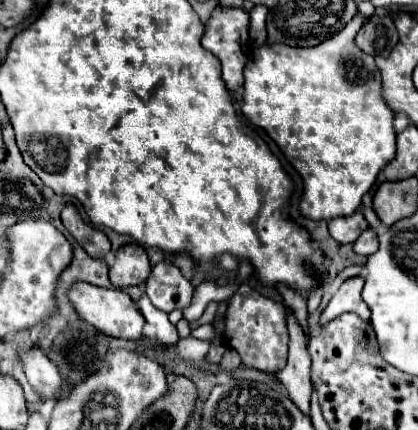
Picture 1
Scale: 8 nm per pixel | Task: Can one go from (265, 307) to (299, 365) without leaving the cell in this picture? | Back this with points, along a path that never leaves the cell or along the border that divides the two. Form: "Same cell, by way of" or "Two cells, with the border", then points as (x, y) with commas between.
Two cells, with the border (271, 375), (276, 371), (282, 370), (287, 365), (288, 362), (289, 333), (287, 330), (286, 321), (287, 310)

